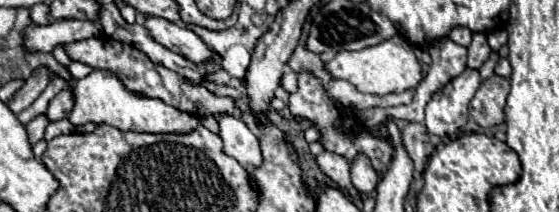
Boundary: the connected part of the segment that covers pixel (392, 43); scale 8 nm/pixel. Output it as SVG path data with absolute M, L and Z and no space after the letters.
M395 35L379 45L365 47L361 51L341 51L333 59L325 61L325 69L333 79L345 79L353 83L357 91L371 95L387 95L387 93L401 93L407 89L415 89L423 79L421 65L413 53L413 47L401 35Z

